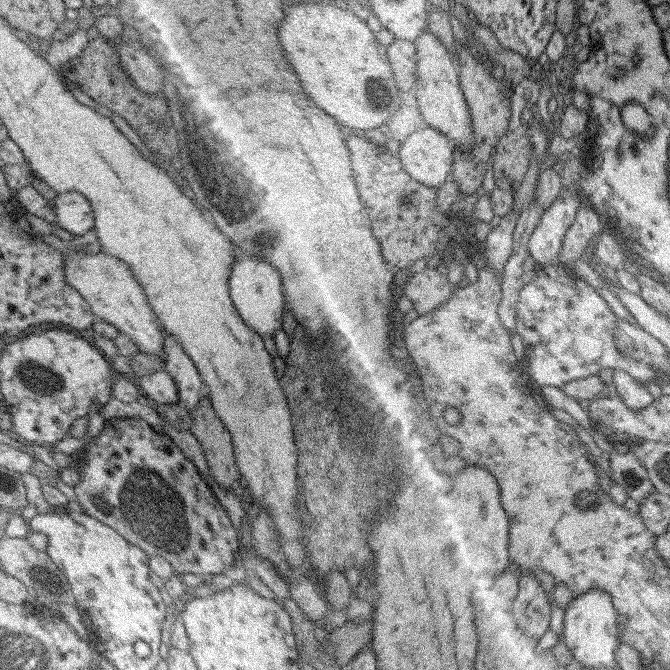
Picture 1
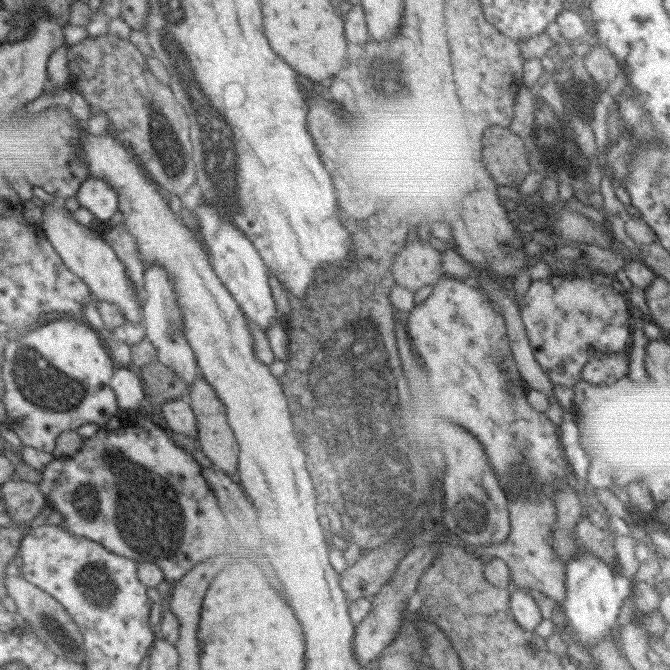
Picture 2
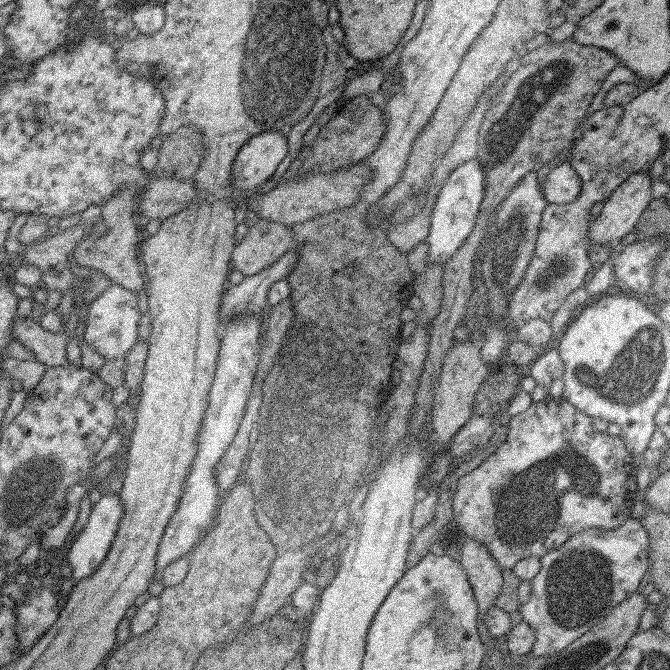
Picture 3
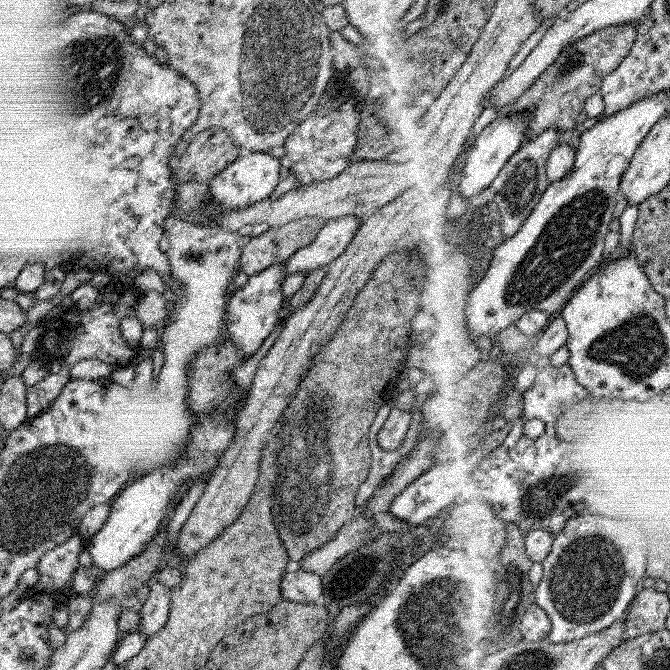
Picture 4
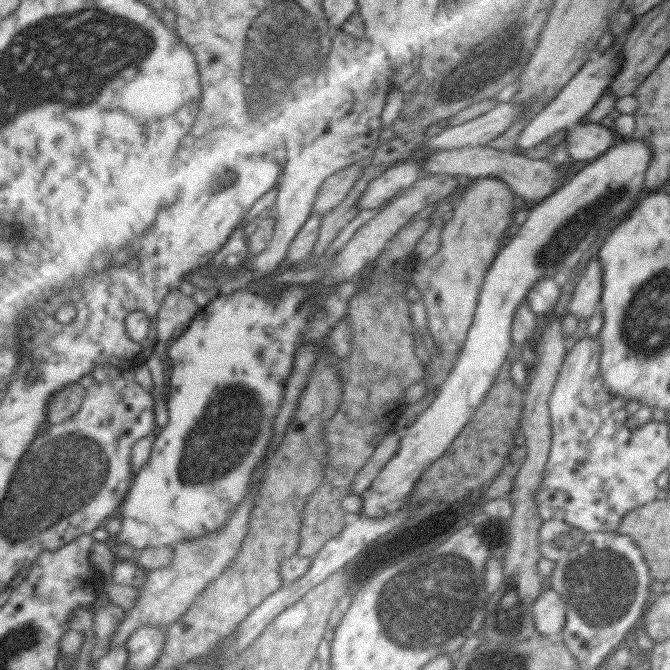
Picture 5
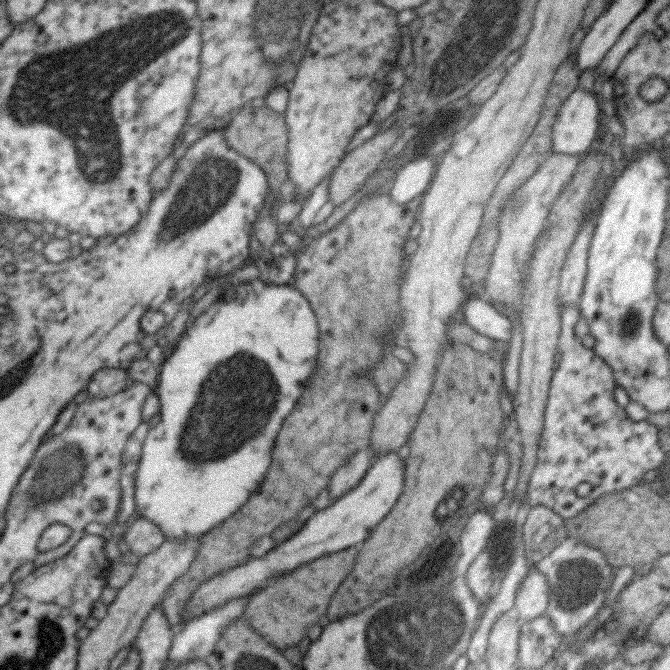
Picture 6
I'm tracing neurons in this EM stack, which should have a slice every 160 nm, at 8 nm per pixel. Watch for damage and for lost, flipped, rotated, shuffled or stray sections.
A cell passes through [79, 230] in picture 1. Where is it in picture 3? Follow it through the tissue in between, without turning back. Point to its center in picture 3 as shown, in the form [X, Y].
[562, 185]

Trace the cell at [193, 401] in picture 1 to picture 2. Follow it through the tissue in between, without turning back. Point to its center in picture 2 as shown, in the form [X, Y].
[161, 318]

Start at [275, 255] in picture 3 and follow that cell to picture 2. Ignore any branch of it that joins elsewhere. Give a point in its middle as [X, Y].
[416, 264]

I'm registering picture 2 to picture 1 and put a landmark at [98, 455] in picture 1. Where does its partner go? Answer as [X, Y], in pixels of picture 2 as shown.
[102, 474]

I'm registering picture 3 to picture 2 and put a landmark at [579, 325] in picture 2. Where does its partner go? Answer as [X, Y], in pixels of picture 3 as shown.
[90, 325]

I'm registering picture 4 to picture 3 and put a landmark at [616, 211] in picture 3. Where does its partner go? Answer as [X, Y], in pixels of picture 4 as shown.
[615, 202]

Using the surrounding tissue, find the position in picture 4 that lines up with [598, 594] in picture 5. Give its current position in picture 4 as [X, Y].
[585, 595]

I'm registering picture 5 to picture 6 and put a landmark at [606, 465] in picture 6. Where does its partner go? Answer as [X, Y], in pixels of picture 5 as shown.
[622, 475]

